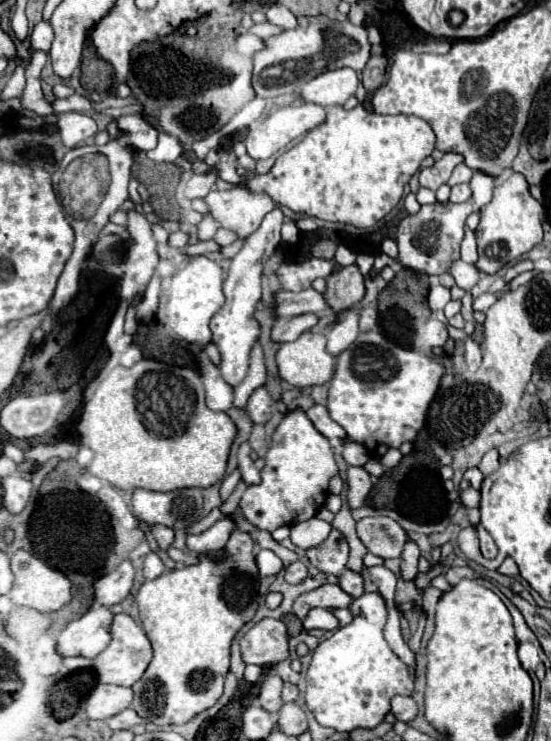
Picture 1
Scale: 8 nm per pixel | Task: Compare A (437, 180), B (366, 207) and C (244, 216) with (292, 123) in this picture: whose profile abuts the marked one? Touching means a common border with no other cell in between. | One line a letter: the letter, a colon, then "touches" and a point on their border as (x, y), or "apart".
A: apart
B: touches (315, 126)
C: apart

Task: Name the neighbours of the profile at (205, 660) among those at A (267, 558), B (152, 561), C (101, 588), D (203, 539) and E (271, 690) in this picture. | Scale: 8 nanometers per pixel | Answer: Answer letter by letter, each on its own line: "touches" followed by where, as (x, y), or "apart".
A: touches (257, 564)
B: touches (156, 577)
C: touches (121, 602)
D: touches (228, 538)
E: apart

